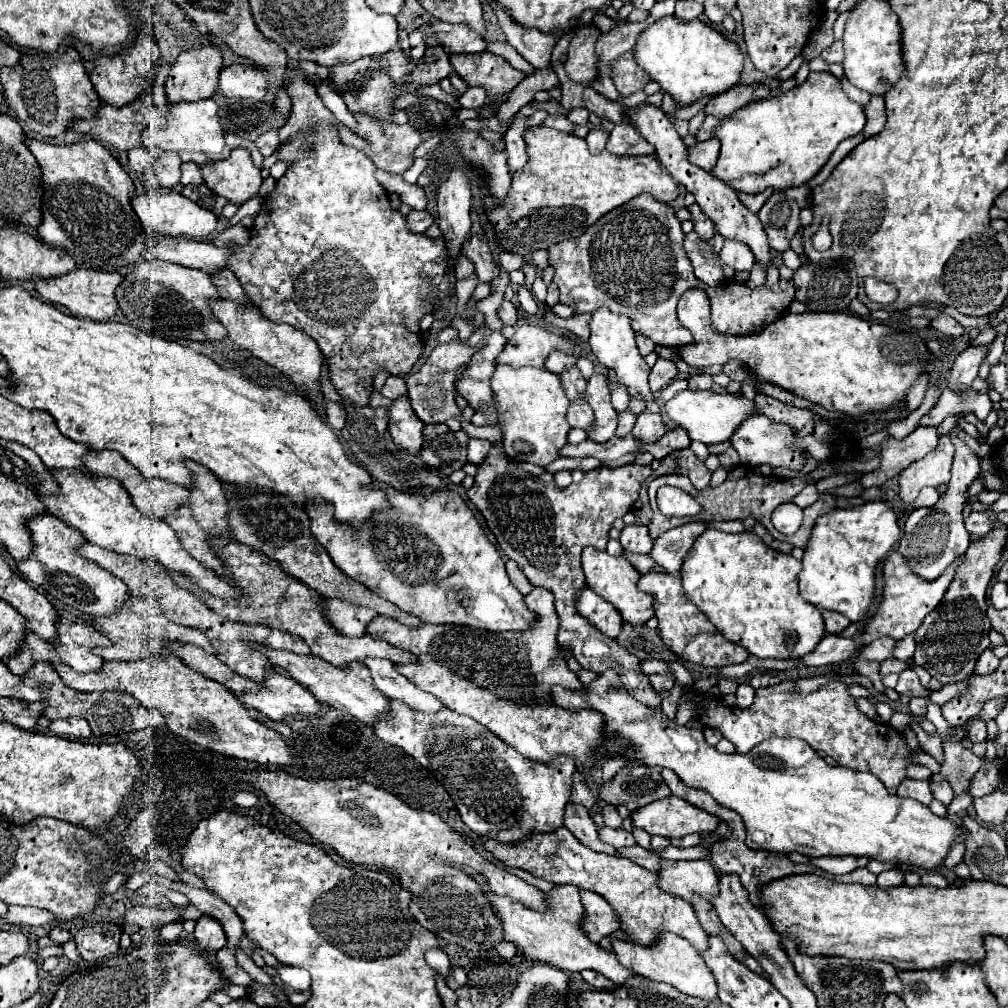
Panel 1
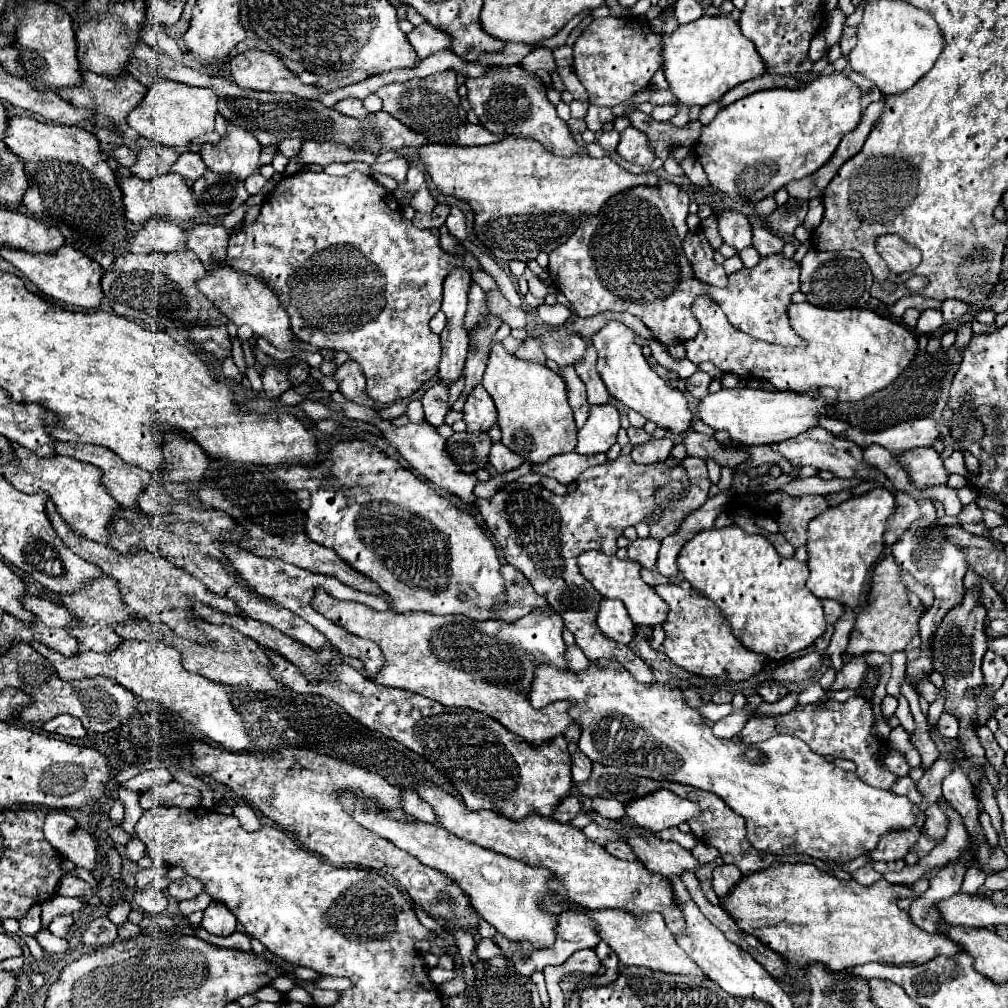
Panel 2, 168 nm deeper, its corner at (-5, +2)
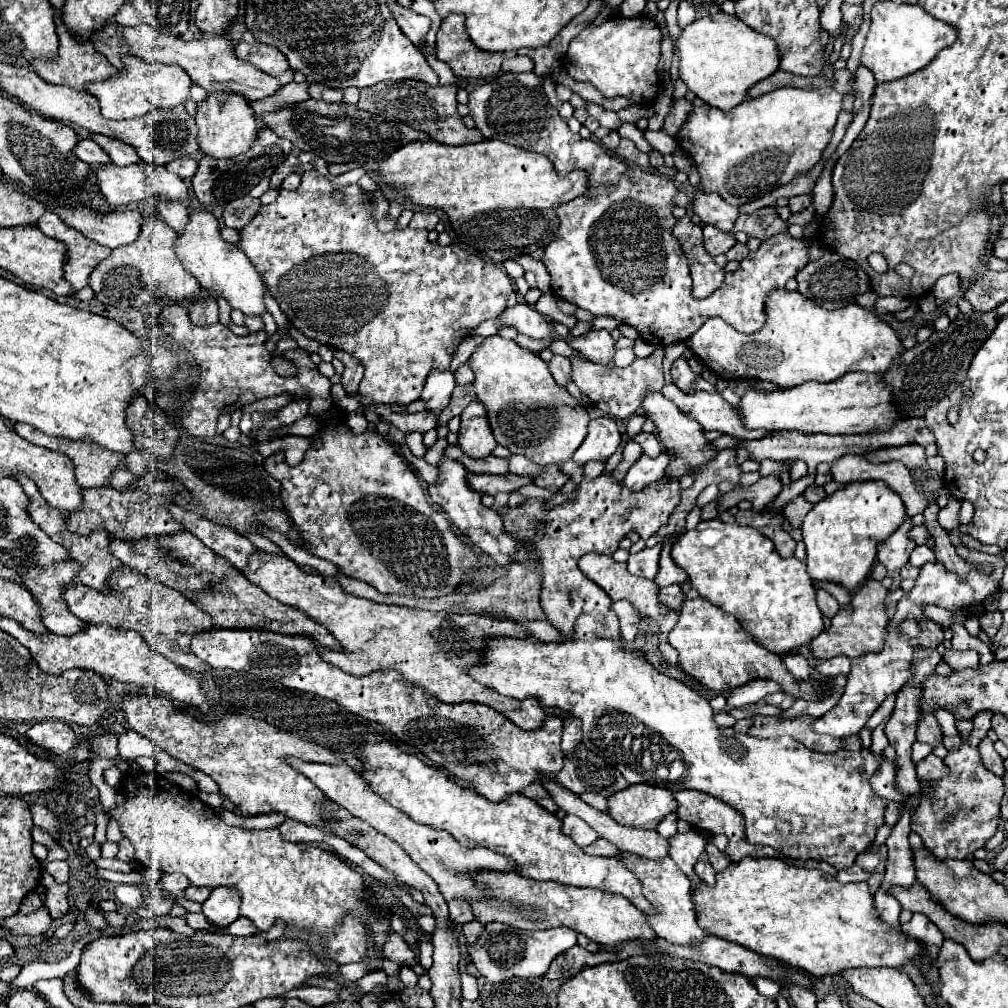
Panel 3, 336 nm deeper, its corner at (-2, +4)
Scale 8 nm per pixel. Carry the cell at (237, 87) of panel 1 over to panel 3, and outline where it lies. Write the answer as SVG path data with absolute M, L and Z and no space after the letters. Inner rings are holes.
M238 43L236 45L236 55L238 55L238 59L242 59L242 61L258 67L260 71L276 77L282 85L292 81L294 71L286 63L286 57L270 45L264 45L264 43L250 43L250 45L248 43Z

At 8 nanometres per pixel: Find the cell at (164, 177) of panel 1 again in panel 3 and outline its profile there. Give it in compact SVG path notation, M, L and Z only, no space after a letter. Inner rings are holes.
M92 135L92 139L110 155L114 165L126 167L126 165L132 165L132 163L142 163L142 157L138 153L134 153L134 149L130 145L118 141L118 139L112 139L112 137L106 137L106 135Z

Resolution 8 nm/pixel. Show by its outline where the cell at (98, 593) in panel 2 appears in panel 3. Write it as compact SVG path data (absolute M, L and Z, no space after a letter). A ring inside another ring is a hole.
M66 561L66 563L54 563L52 567L24 569L22 579L24 579L24 585L32 591L32 595L42 603L42 621L48 625L48 631L52 631L56 635L74 635L86 627L86 623L82 619L78 619L66 607L66 601L62 599L62 591L66 591L66 587L78 583L78 563Z

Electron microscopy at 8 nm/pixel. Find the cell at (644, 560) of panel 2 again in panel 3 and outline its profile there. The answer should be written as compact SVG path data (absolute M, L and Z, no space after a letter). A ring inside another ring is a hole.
M662 543L654 545L654 547L644 547L638 553L630 553L628 557L628 571L632 575L640 575L646 579L654 579L656 571L658 571L658 557L660 557L660 549Z

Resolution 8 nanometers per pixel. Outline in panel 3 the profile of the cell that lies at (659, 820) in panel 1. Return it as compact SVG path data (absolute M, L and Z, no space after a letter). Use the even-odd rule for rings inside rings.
M630 785L626 791L618 791L608 797L608 813L620 823L620 825L630 825L630 827L640 827L640 829L656 829L658 823L674 813L678 809L678 803L674 795L668 789L662 787L650 787L650 785Z

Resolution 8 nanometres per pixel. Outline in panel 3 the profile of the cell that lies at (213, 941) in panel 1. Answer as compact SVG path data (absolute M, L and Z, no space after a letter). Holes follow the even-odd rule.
M218 887L218 889L212 889L210 897L202 903L202 913L216 927L226 927L240 917L238 907L240 907L238 893L228 887Z

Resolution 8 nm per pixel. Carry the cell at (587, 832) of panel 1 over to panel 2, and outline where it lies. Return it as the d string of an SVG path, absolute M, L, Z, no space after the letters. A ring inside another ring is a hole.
M567 795L567 797L561 799L559 809L555 809L553 817L555 817L557 821L561 821L561 823L569 823L569 821L571 821L575 815L579 815L581 811L583 811L581 801L579 801L575 795Z

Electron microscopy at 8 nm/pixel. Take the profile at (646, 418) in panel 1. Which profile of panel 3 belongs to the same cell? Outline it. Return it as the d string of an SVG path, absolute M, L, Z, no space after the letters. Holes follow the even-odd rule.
M642 453L642 457L628 469L624 477L626 487L630 487L632 491L640 491L642 487L658 481L664 475L670 461L672 461L670 453L660 453L658 457L648 457Z

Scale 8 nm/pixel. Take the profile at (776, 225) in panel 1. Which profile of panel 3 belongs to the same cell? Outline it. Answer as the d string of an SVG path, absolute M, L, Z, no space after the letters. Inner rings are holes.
M798 195L798 197L792 197L790 199L790 211L792 213L800 213L800 211L804 211L808 205L810 205L810 201L812 201L812 197L810 195Z

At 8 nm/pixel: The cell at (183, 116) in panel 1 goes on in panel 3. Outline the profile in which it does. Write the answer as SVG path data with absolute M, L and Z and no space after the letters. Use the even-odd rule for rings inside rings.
M122 57L126 69L118 75L90 83L88 91L100 99L102 115L108 119L136 119L154 109L174 109L186 103L190 97L192 79L186 71L178 65L164 65L164 63L148 63L142 57Z

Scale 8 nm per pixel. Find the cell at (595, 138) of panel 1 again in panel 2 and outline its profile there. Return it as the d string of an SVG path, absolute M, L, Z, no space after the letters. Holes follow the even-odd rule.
M615 129L609 131L609 133L603 133L603 135L599 137L599 145L601 145L603 149L607 149L607 151L615 151L617 145L619 145L619 133L617 133Z

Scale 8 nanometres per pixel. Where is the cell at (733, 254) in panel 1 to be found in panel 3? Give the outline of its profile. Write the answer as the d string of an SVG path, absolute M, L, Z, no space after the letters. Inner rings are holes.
M698 191L694 195L694 199L692 199L692 211L702 219L702 223L714 225L720 231L732 233L738 243L748 241L746 233L734 231L734 223L736 223L738 215L740 215L738 207L728 205L722 197L718 197L718 193L702 193L702 191Z

